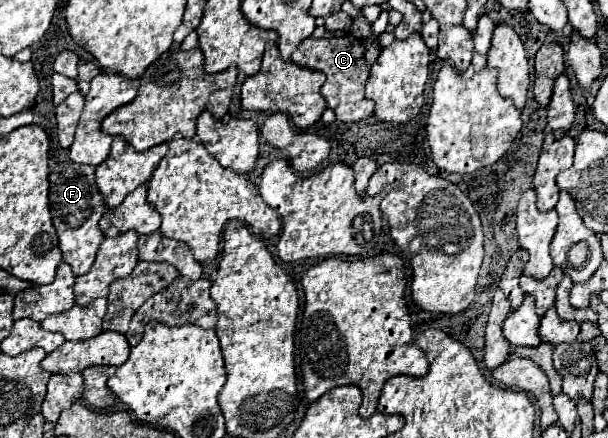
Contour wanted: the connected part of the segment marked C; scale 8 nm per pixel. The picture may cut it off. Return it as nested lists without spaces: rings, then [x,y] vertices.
[[[344,33],[342,37],[322,37],[322,39],[304,39],[294,55],[292,61],[298,65],[306,65],[310,69],[322,71],[326,75],[326,83],[322,87],[322,95],[330,109],[334,109],[338,121],[360,121],[372,115],[374,101],[364,97],[364,81],[368,79],[368,63],[364,59],[364,43],[356,39],[352,33]]]

